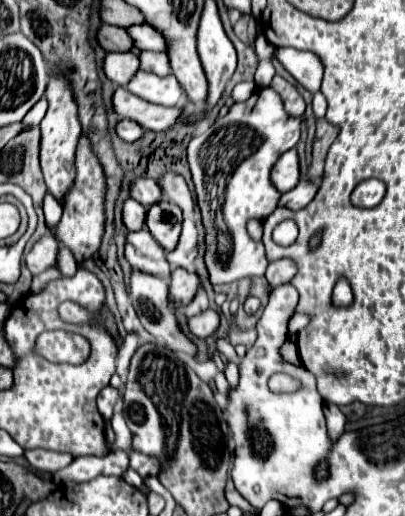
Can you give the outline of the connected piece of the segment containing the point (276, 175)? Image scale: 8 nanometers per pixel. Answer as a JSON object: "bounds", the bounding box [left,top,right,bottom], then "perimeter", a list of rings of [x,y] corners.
{"bounds":[271,149,301,193],"perimeter":[[[289,149],[275,163],[271,171],[271,181],[281,193],[285,193],[285,191],[291,191],[299,183],[299,179],[301,179],[301,171],[299,171],[297,149]]]}

